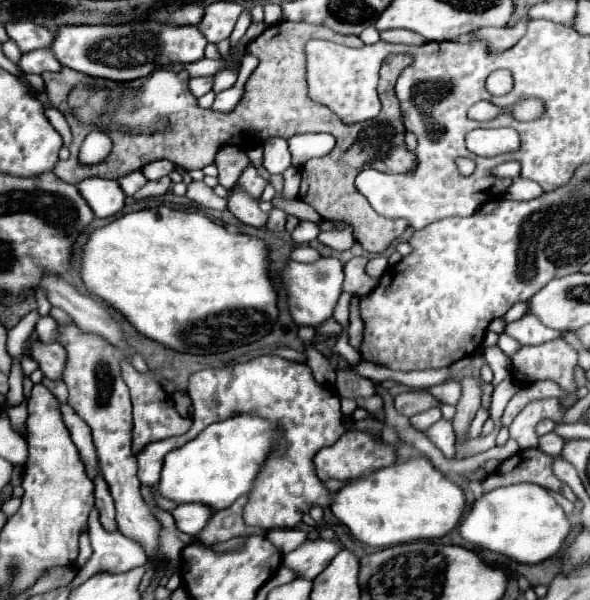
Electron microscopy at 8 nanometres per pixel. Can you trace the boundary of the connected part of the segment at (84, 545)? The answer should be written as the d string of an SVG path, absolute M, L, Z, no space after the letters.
M86 529L79 538L79 557L77 557L77 567L81 567L87 559L91 557L91 541L89 540L88 529Z

